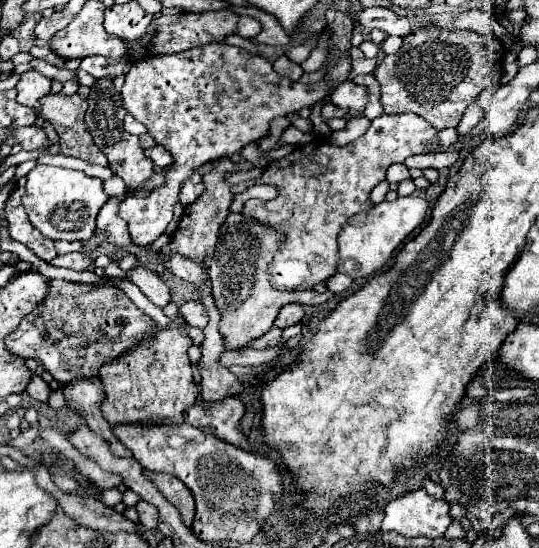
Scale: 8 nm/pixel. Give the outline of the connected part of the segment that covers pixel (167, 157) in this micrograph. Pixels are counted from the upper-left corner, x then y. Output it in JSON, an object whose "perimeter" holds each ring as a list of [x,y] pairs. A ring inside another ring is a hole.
{"perimeter":[[[155,145],[155,147],[151,147],[151,149],[145,149],[145,155],[147,155],[149,159],[153,159],[155,165],[171,165],[171,163],[173,163],[171,153],[169,153],[165,147],[159,147],[159,145]]]}

